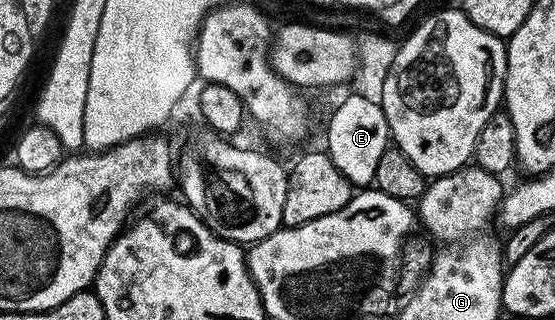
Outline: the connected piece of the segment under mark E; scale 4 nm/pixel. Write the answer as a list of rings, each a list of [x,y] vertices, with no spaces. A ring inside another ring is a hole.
[[[354,93],[348,94],[348,99],[339,103],[339,108],[331,115],[327,123],[327,156],[341,169],[341,173],[352,188],[367,189],[375,182],[377,165],[381,162],[381,153],[385,153],[389,146],[389,132],[383,108],[364,97]]]

